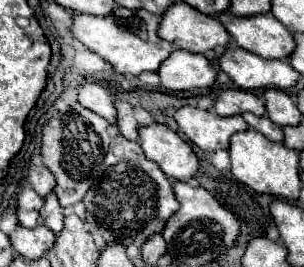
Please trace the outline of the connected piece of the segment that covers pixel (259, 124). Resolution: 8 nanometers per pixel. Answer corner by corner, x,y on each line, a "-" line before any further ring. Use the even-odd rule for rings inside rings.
243,113
241,117
249,123
249,127
257,129
257,131
263,133
267,139
271,139
271,141
283,141
281,127
277,127
271,119
267,119
267,117
257,117
257,115
253,115
253,113

